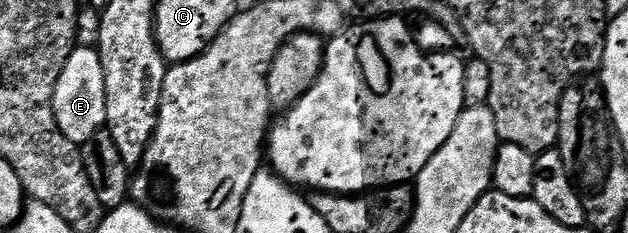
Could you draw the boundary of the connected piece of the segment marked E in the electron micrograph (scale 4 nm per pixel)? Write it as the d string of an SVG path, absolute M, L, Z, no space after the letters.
M78 47L73 50L73 54L69 56L67 63L63 63L63 75L59 75L59 83L55 83L53 110L55 111L55 119L59 123L59 131L63 131L63 135L67 135L67 139L71 139L78 147L84 145L86 141L106 128L107 87L103 79L103 63L96 48L84 49L84 47Z

